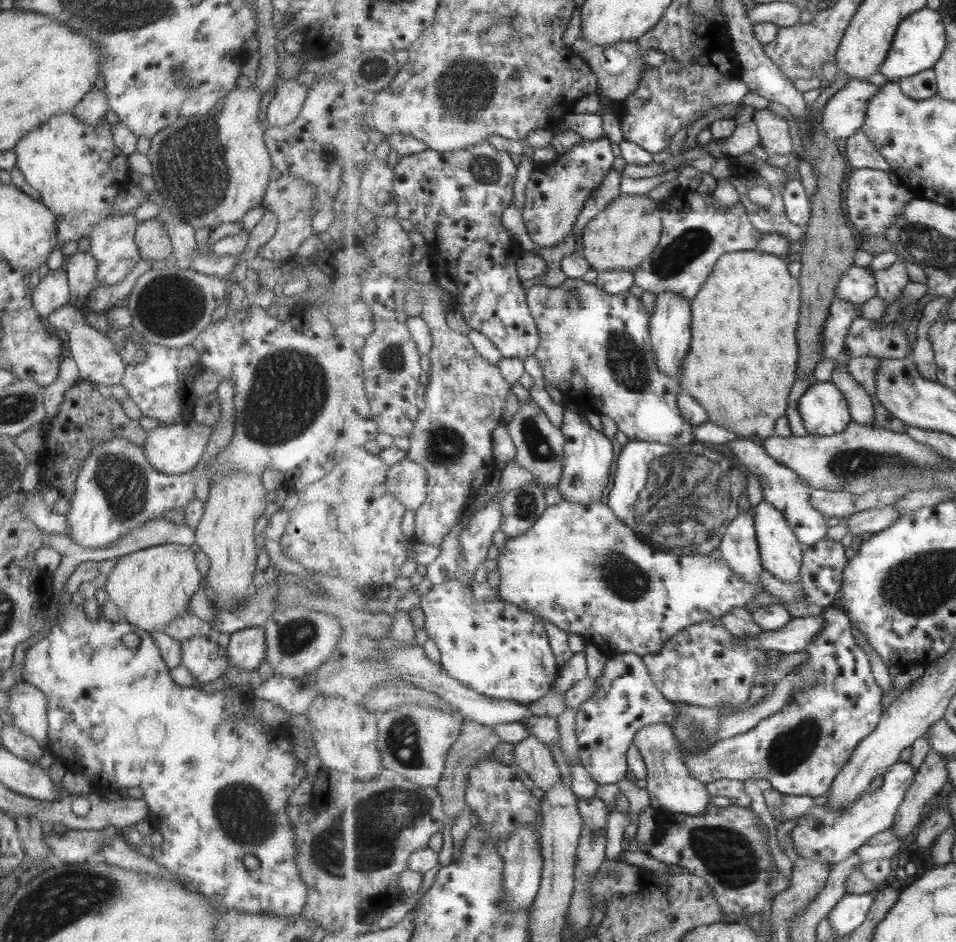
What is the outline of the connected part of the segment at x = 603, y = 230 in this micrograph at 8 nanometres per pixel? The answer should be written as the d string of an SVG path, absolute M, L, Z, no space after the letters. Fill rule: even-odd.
M621 194L583 231L580 248L597 273L634 271L660 246L664 234L661 203L647 195Z

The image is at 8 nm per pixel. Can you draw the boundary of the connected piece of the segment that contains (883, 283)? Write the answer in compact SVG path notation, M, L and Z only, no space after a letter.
M897 260L888 269L873 272L878 284L878 297L887 302L886 308L898 300L905 286L911 282L908 266Z

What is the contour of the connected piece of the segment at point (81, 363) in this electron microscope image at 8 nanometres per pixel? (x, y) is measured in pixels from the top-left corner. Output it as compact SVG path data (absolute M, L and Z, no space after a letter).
M70 301L50 312L43 321L51 331L65 330L67 333L70 354L77 366L80 380L88 380L105 386L119 384L125 370L124 362L115 345L103 333L99 333L98 329L89 326L81 304Z

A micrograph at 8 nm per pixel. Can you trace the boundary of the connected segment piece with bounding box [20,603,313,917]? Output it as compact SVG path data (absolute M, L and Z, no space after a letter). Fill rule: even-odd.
M69 603L58 606L55 624L50 627L50 632L33 646L26 649L23 656L23 664L20 669L20 680L31 684L40 690L47 698L45 718L47 719L47 744L46 748L53 757L61 762L73 766L77 772L89 781L92 788L101 792L121 791L138 787L142 791L142 797L148 806L150 824L162 835L162 844L151 848L150 857L155 863L163 867L171 879L185 885L191 892L201 893L211 902L221 902L224 908L234 908L238 911L261 913L263 915L281 915L296 917L301 914L306 901L306 886L301 882L297 867L293 846L293 833L291 823L285 815L285 807L288 805L288 796L301 780L313 769L313 763L299 762L295 757L291 742L279 740L276 727L258 722L254 718L242 718L245 708L244 696L236 696L232 689L205 693L197 684L182 687L177 685L169 677L169 669L161 658L157 645L147 631L143 631L132 624L119 620L111 622L103 619L101 613L98 619L88 619L81 605ZM127 633L133 633L139 637L139 644L135 648L127 648L121 637ZM245 854L252 854L259 861L259 867L250 871L243 866L241 859Z

